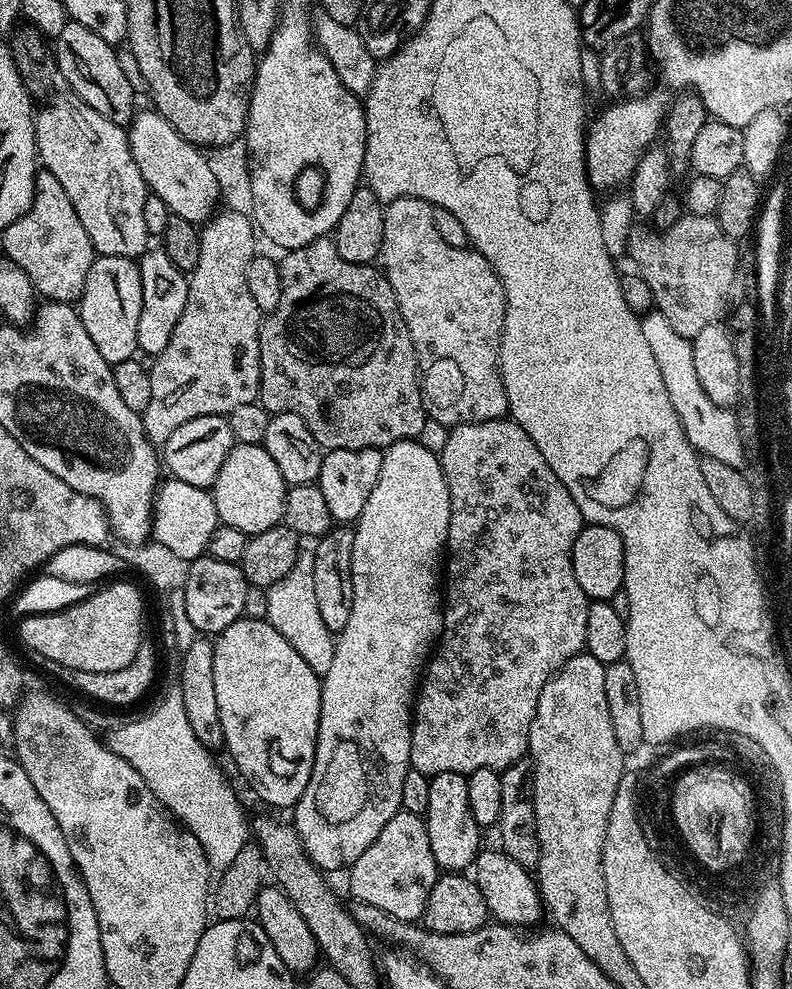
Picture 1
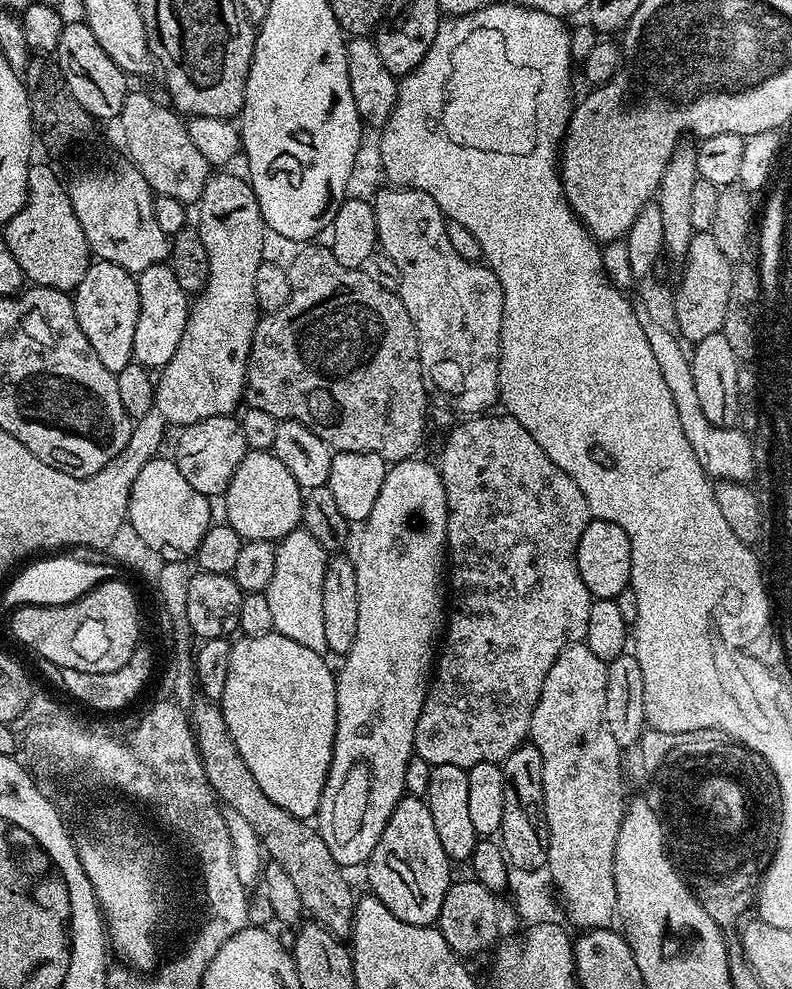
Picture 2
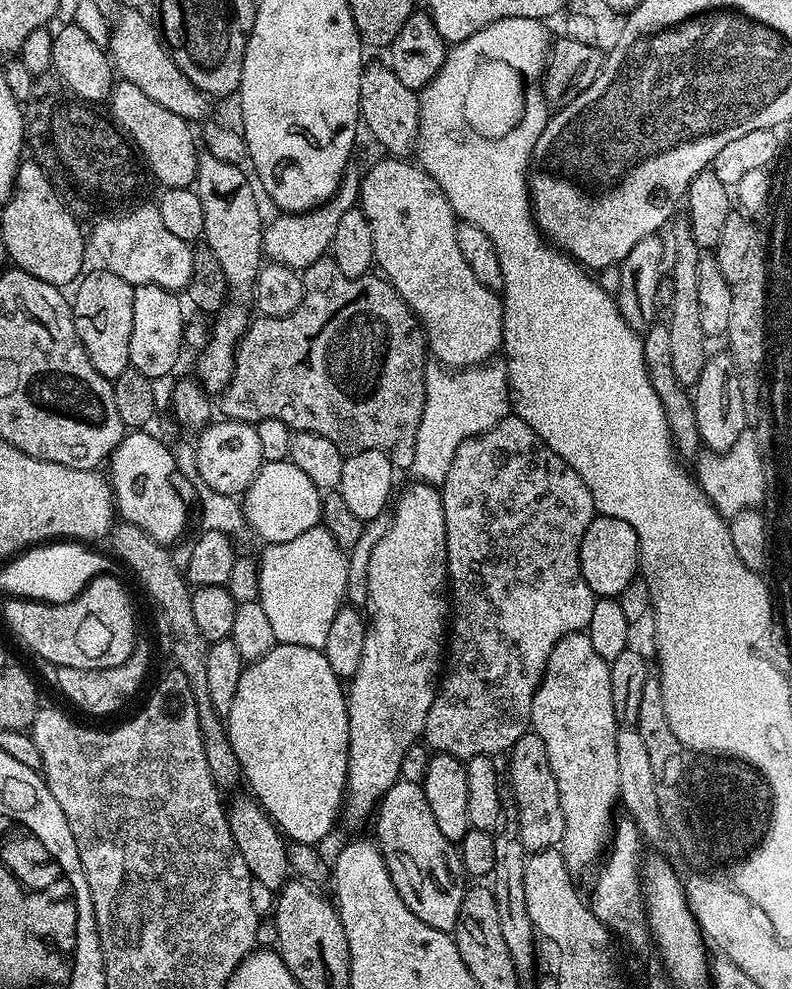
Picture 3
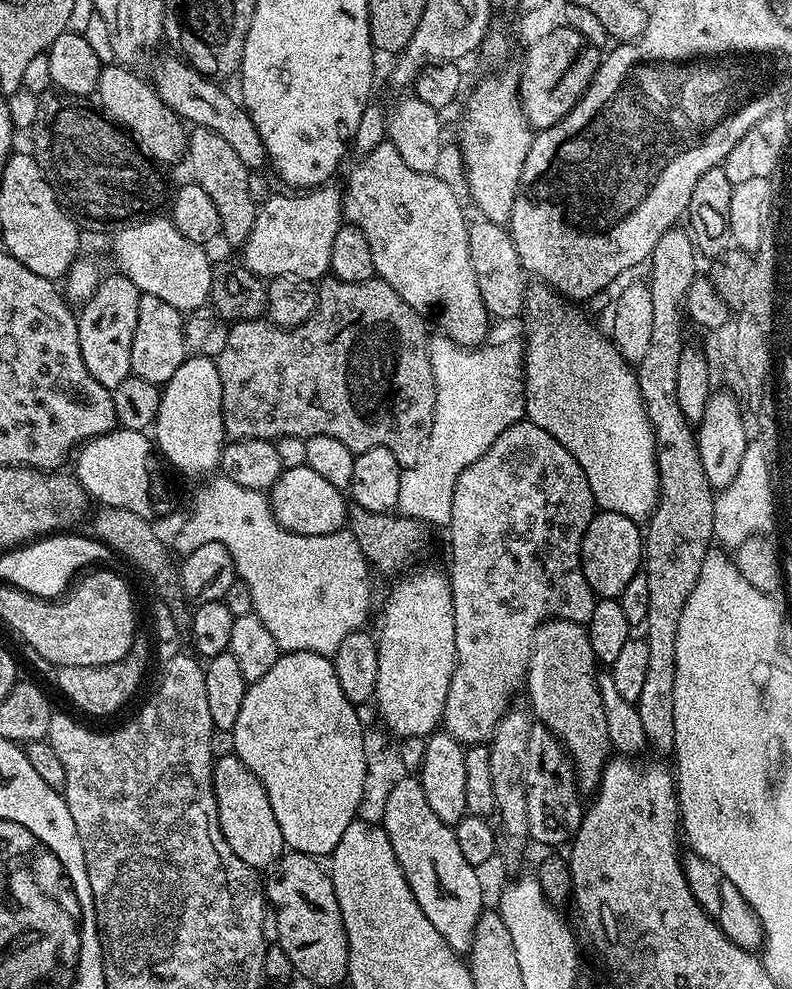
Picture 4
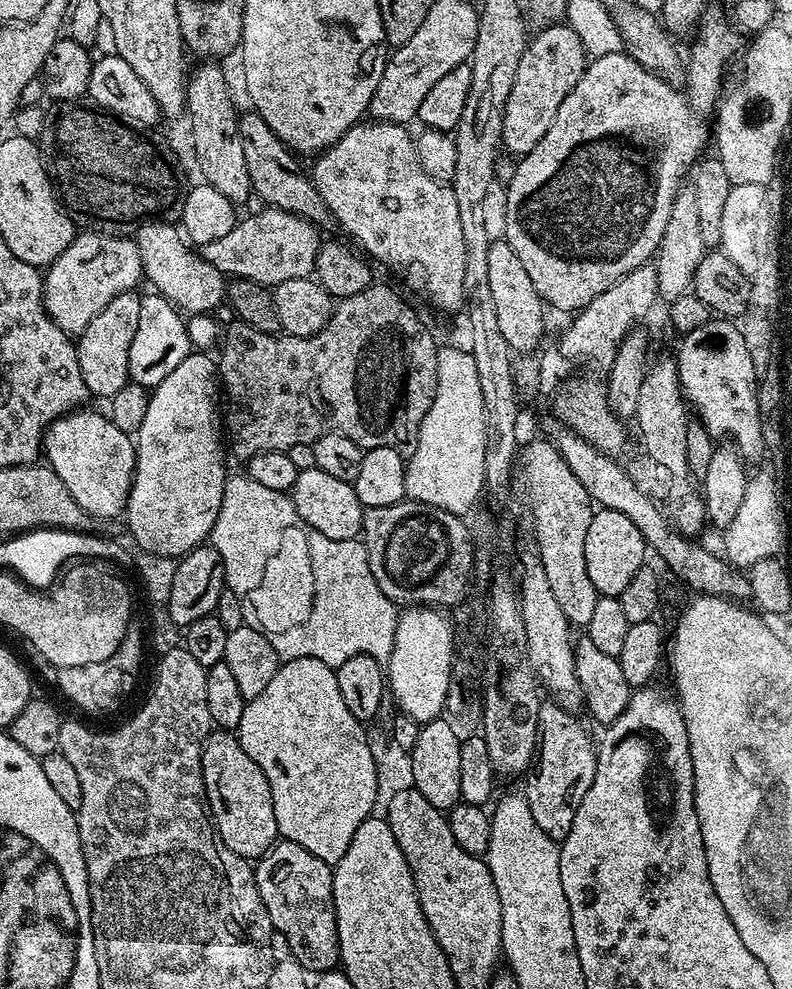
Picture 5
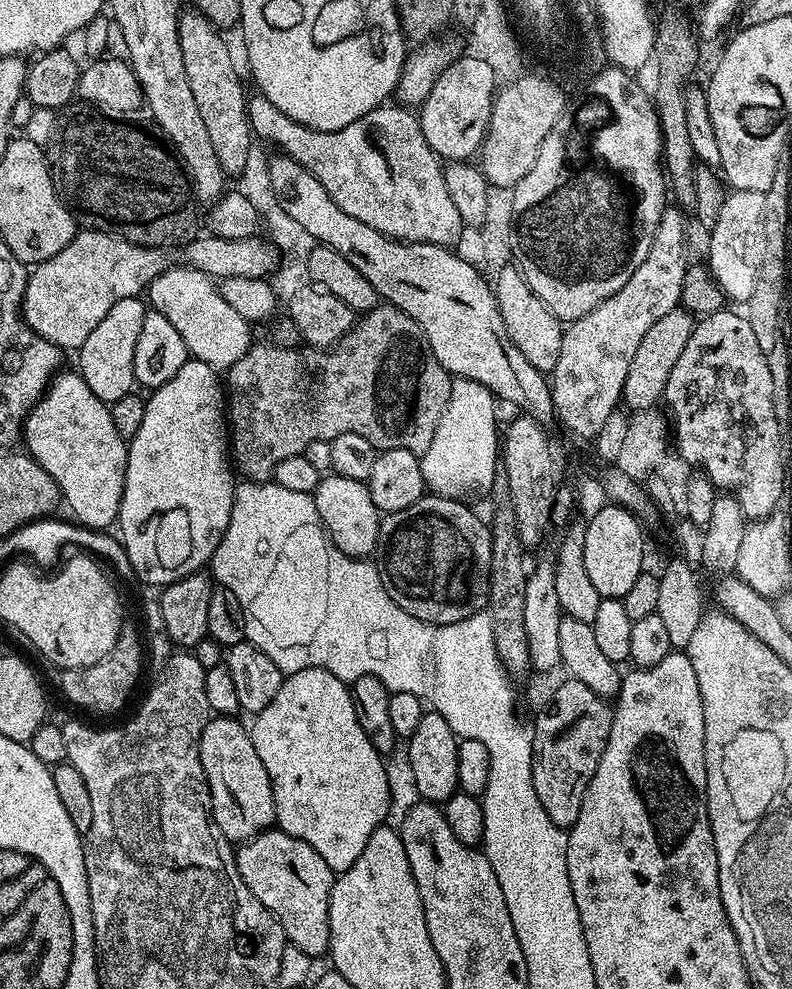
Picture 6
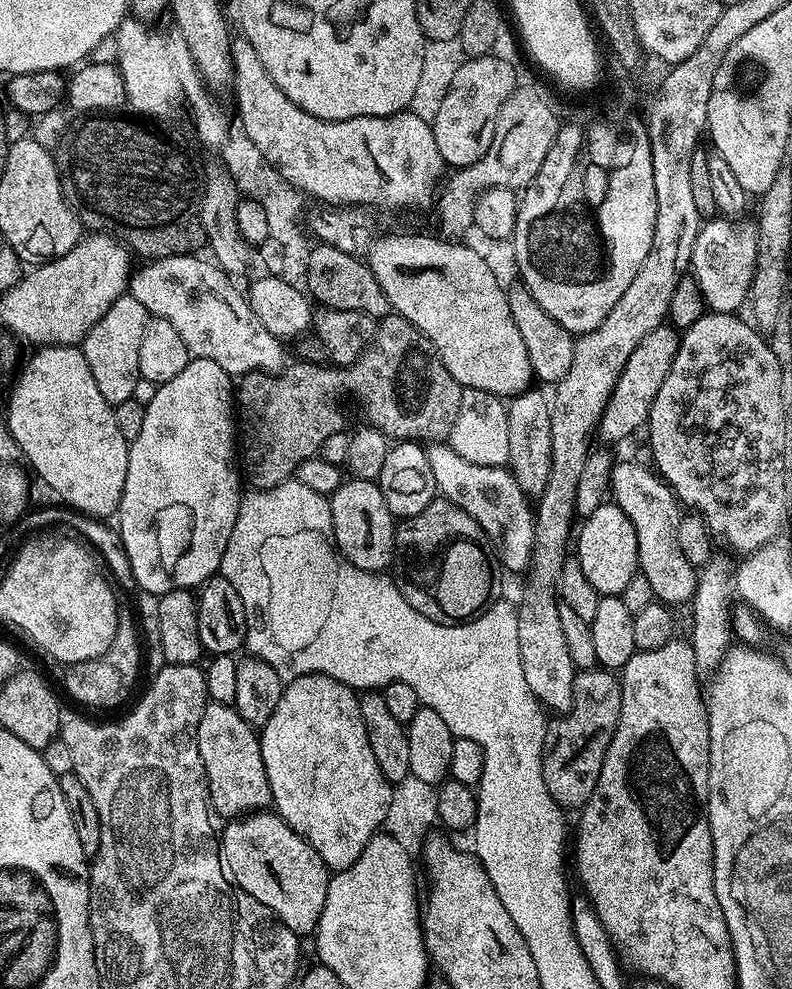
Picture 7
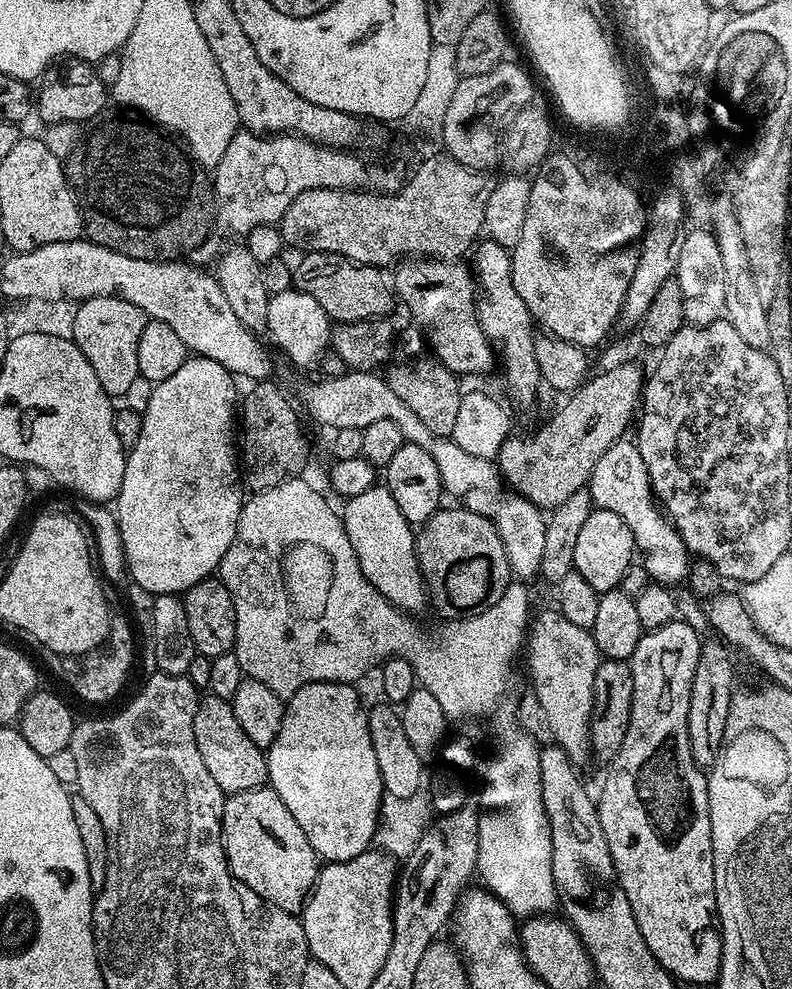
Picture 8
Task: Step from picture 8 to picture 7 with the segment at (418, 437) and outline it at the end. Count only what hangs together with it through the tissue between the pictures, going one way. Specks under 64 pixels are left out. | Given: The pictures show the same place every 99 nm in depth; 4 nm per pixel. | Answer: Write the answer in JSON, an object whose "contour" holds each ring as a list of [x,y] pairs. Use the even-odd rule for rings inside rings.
{"contour":[[[446,442],[429,443],[425,447],[425,452],[439,495],[465,510],[466,514],[482,526],[501,567],[507,573],[508,571],[525,573],[532,563],[533,546],[536,541],[535,511],[527,493],[518,486],[511,471],[502,466],[480,466],[468,462]]]}

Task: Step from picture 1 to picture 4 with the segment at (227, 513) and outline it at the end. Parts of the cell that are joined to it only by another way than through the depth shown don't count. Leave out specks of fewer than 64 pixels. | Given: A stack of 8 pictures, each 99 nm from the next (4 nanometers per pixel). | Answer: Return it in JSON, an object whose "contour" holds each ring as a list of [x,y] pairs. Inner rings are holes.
{"contour":[[[307,464],[286,468],[281,472],[278,482],[274,482],[270,490],[270,503],[276,521],[294,534],[307,536],[334,534],[345,527],[348,519],[349,501],[345,493],[330,486],[326,478],[310,470]]]}

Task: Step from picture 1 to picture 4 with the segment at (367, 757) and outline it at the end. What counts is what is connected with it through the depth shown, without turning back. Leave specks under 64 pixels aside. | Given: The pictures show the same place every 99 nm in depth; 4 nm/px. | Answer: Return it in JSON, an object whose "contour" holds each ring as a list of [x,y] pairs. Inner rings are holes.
{"contour":[[[436,568],[411,572],[395,581],[397,584],[384,604],[376,641],[378,682],[374,705],[396,738],[427,738],[441,727],[446,694],[456,665],[454,602],[452,582],[445,573],[443,576]]]}

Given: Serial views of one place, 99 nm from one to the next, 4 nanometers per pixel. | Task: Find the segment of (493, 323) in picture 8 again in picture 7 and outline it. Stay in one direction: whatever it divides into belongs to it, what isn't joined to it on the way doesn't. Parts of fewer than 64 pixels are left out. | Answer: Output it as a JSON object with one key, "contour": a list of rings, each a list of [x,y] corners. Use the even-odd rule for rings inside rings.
{"contour":[[[525,390],[519,396],[513,396],[507,401],[508,417],[506,418],[506,430],[510,430],[510,454],[507,467],[518,486],[529,497],[539,497],[546,486],[546,478],[550,478],[550,466],[552,465],[552,410],[550,400],[540,392]]]}

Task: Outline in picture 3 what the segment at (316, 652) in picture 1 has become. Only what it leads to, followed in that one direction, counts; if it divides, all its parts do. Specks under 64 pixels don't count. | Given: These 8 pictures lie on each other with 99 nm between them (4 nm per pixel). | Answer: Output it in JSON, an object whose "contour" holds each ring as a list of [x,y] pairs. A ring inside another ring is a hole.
{"contour":[[[317,526],[306,530],[306,534],[298,534],[298,538],[290,538],[290,542],[278,542],[277,544],[267,545],[263,549],[265,552],[258,556],[260,565],[260,598],[259,602],[262,610],[266,610],[266,614],[270,618],[270,626],[274,629],[277,641],[282,644],[293,644],[294,646],[310,646],[311,648],[323,649],[326,642],[326,634],[330,630],[330,626],[334,622],[334,618],[339,614],[340,609],[345,607],[346,600],[344,595],[348,592],[348,556],[349,553],[341,548],[340,544],[330,533],[322,526]]]}

